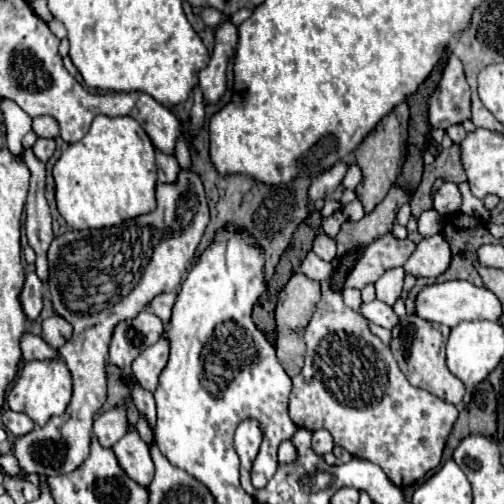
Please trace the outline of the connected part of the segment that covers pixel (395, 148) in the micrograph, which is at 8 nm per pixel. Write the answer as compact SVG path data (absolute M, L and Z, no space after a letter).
M390 112L388 116L382 118L382 122L362 140L362 144L356 148L354 152L356 156L356 164L362 170L362 180L356 186L356 196L364 206L364 212L370 214L388 194L388 190L392 188L392 184L396 182L398 174L400 174L400 122L398 116L394 112Z

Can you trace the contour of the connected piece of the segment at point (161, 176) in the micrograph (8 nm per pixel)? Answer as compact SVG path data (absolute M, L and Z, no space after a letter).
M156 150L156 166L158 166L158 182L166 182L166 184L174 184L178 178L178 162L174 156L162 154L160 150Z

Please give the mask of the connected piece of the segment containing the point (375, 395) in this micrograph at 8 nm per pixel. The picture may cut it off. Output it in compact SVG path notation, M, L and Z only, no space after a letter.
M310 250L302 260L300 272L322 284L322 300L318 302L316 312L304 332L306 362L302 372L292 378L294 386L288 404L290 418L296 426L310 432L328 430L338 446L346 448L356 458L378 464L398 488L418 482L442 462L446 438L458 418L456 406L432 396L422 388L414 388L412 384L408 386L408 380L398 368L390 348L370 332L368 320L360 312L348 308L342 300L342 294L330 288L330 276L334 272L330 262L322 260Z

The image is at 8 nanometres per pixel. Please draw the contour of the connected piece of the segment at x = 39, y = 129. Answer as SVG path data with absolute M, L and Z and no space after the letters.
M38 116L32 128L40 138L56 138L60 134L60 126L52 116Z

